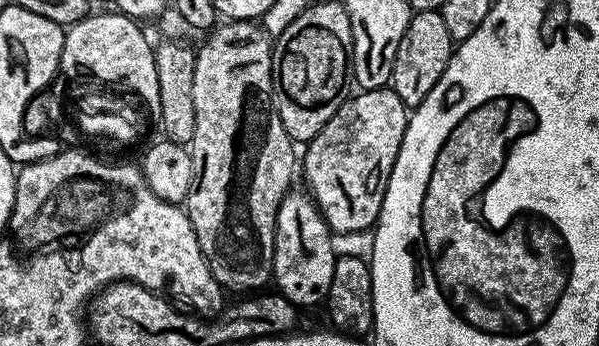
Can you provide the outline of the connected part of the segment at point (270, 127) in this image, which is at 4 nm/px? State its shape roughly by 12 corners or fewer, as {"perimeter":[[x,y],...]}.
{"perimeter":[[254,20],[197,47],[184,209],[227,291],[274,277],[296,174]]}

